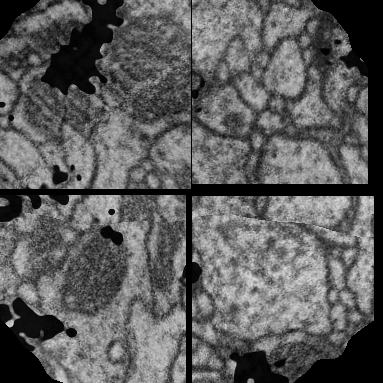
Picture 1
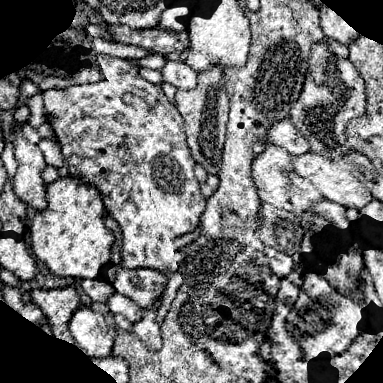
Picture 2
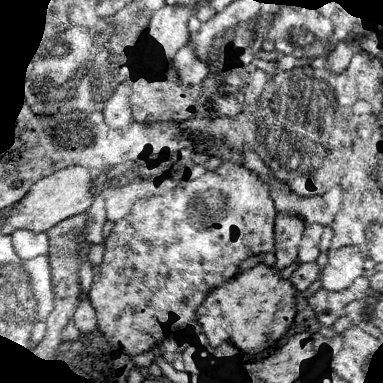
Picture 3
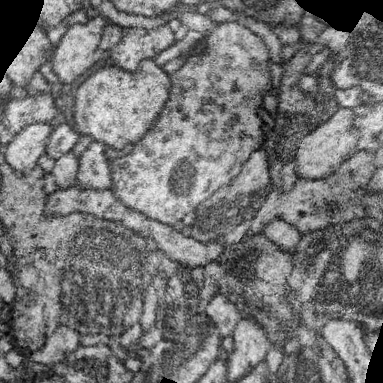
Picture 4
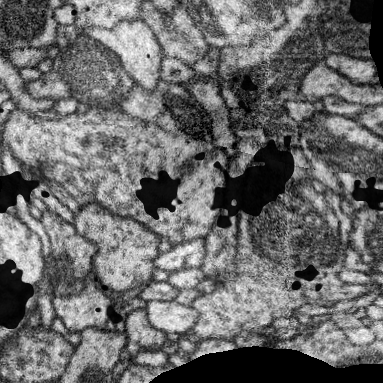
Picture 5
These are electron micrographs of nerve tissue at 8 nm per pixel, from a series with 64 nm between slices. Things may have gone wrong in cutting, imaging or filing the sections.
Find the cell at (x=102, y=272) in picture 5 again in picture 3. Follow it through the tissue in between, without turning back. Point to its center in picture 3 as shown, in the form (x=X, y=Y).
(x=254, y=313)

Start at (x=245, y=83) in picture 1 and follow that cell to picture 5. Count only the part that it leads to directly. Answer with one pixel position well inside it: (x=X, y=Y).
(x=183, y=279)

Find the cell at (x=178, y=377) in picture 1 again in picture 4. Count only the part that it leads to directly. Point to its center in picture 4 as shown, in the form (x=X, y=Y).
(x=350, y=97)

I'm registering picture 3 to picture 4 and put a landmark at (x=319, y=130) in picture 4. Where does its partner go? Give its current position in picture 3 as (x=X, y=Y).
(x=68, y=209)

